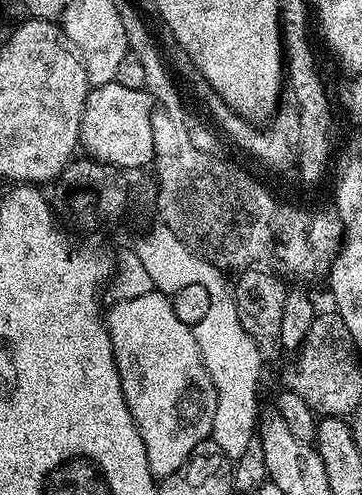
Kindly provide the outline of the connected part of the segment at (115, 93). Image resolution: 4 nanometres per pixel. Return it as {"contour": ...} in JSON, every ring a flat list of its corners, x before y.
{"contour":[[116,81,94,86,88,92,79,119,79,145,88,158,115,165,122,171,150,166,153,161,152,98,142,89,119,86]]}

